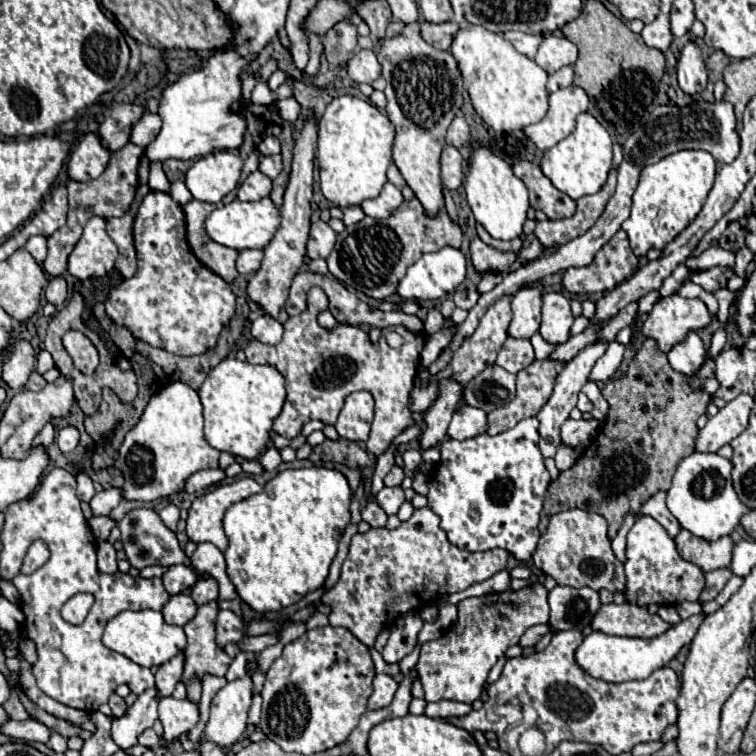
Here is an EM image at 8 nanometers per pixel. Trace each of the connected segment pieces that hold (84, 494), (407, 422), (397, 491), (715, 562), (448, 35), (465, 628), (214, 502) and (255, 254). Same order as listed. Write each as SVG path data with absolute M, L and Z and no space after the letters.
M77 473L77 497L89 503L93 495L95 495L95 487L93 487L91 477L87 477L85 473Z
M312 287L307 292L307 309L301 315L287 319L281 343L263 345L259 341L251 341L245 349L247 361L255 365L271 365L285 377L287 399L281 415L273 423L273 431L287 439L297 437L303 425L311 419L335 425L337 415L343 409L343 399L353 391L369 391L375 399L375 419L367 439L367 451L381 455L397 435L415 423L407 403L425 337L399 325L391 327L391 331L403 337L403 345L399 349L391 349L385 341L385 335L381 337L381 343L373 345L369 335L353 325L337 325L333 331L323 329L317 323L317 315L327 309L328 298L325 293L319 287Z
M383 487L379 493L377 493L377 501L379 505L385 509L387 515L395 515L401 507L401 503L405 501L403 497L403 489L401 487Z
M683 529L675 537L675 543L677 543L679 555L699 565L705 573L731 565L733 539L729 535L719 537L719 541L703 541L701 537L695 537L693 533L687 533L687 529Z
M419 19L419 25L421 25L421 37L423 37L427 43L435 45L437 49L449 49L449 47L451 47L453 35L455 35L455 31L457 31L457 23L447 21L447 23L435 25L435 23L427 23L427 21L421 21L421 19Z
M539 583L525 585L519 591L487 593L483 597L471 597L461 601L457 623L435 641L427 641L421 647L417 673L425 689L425 701L461 701L473 703L481 697L487 675L501 655L511 645L517 645L521 635L539 623L549 623L547 589Z
M237 477L231 483L219 485L213 491L197 497L189 507L187 517L187 537L193 543L209 541L217 545L217 549L227 549L227 537L223 533L223 515L225 511L255 493L261 493L263 487L253 477Z
M243 249L237 257L237 271L243 275L255 273L261 267L261 259L263 259L261 249Z

